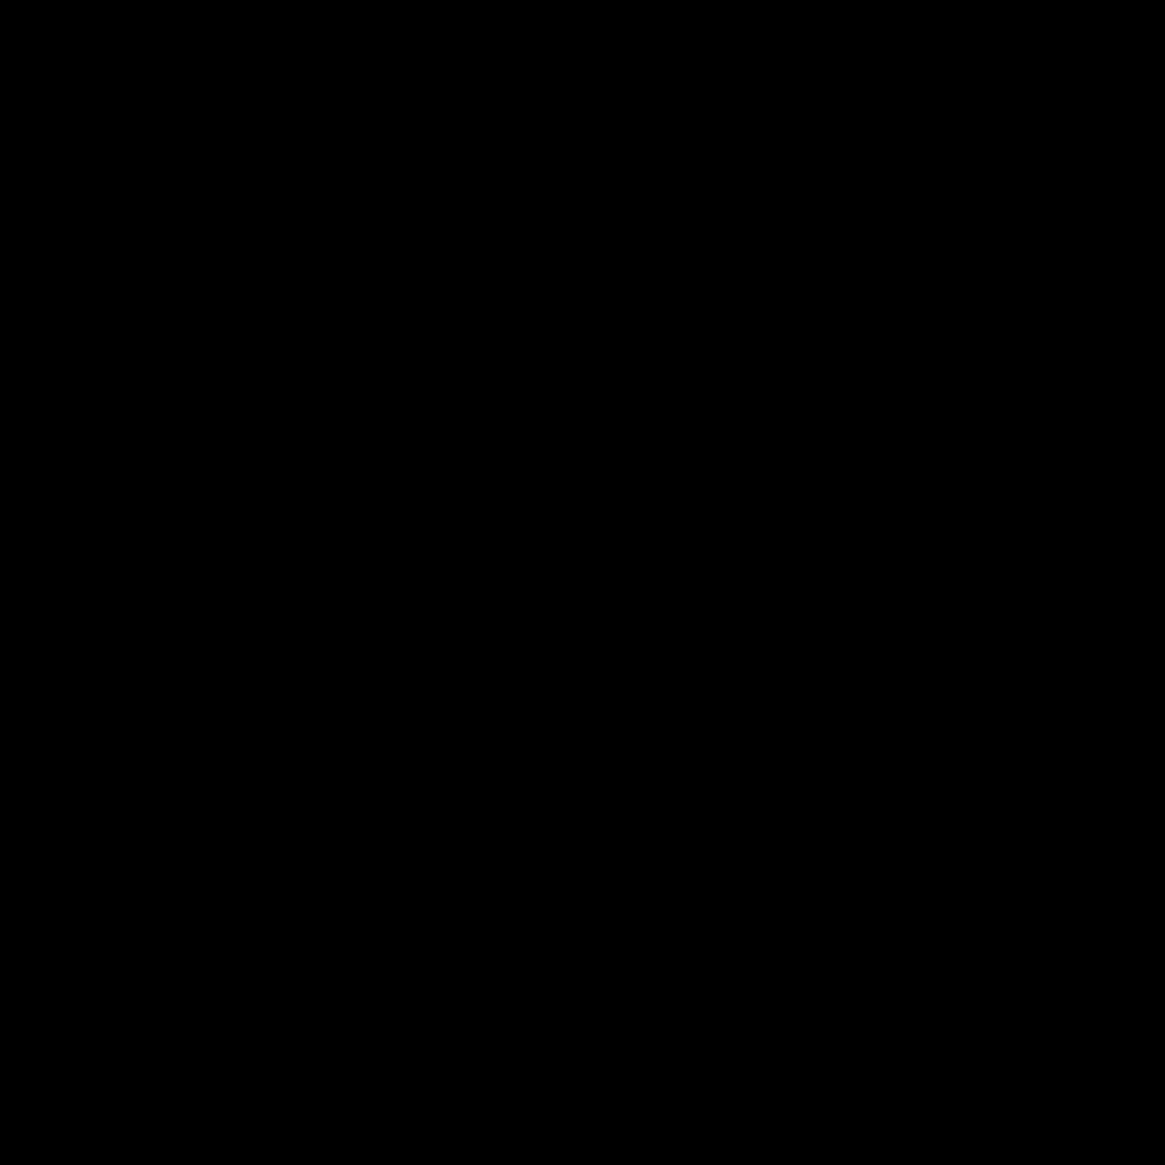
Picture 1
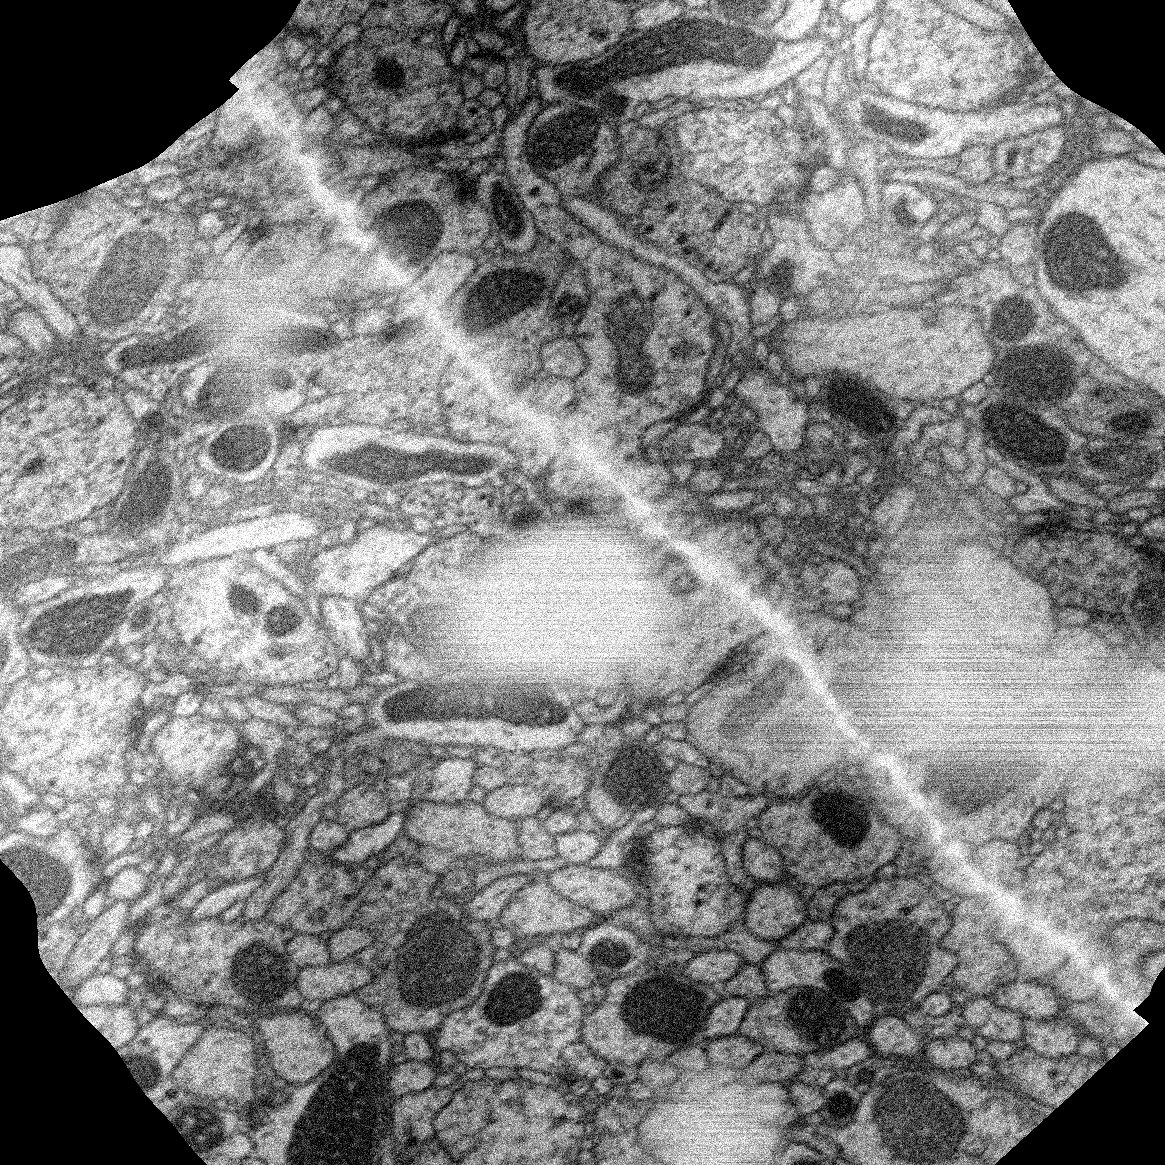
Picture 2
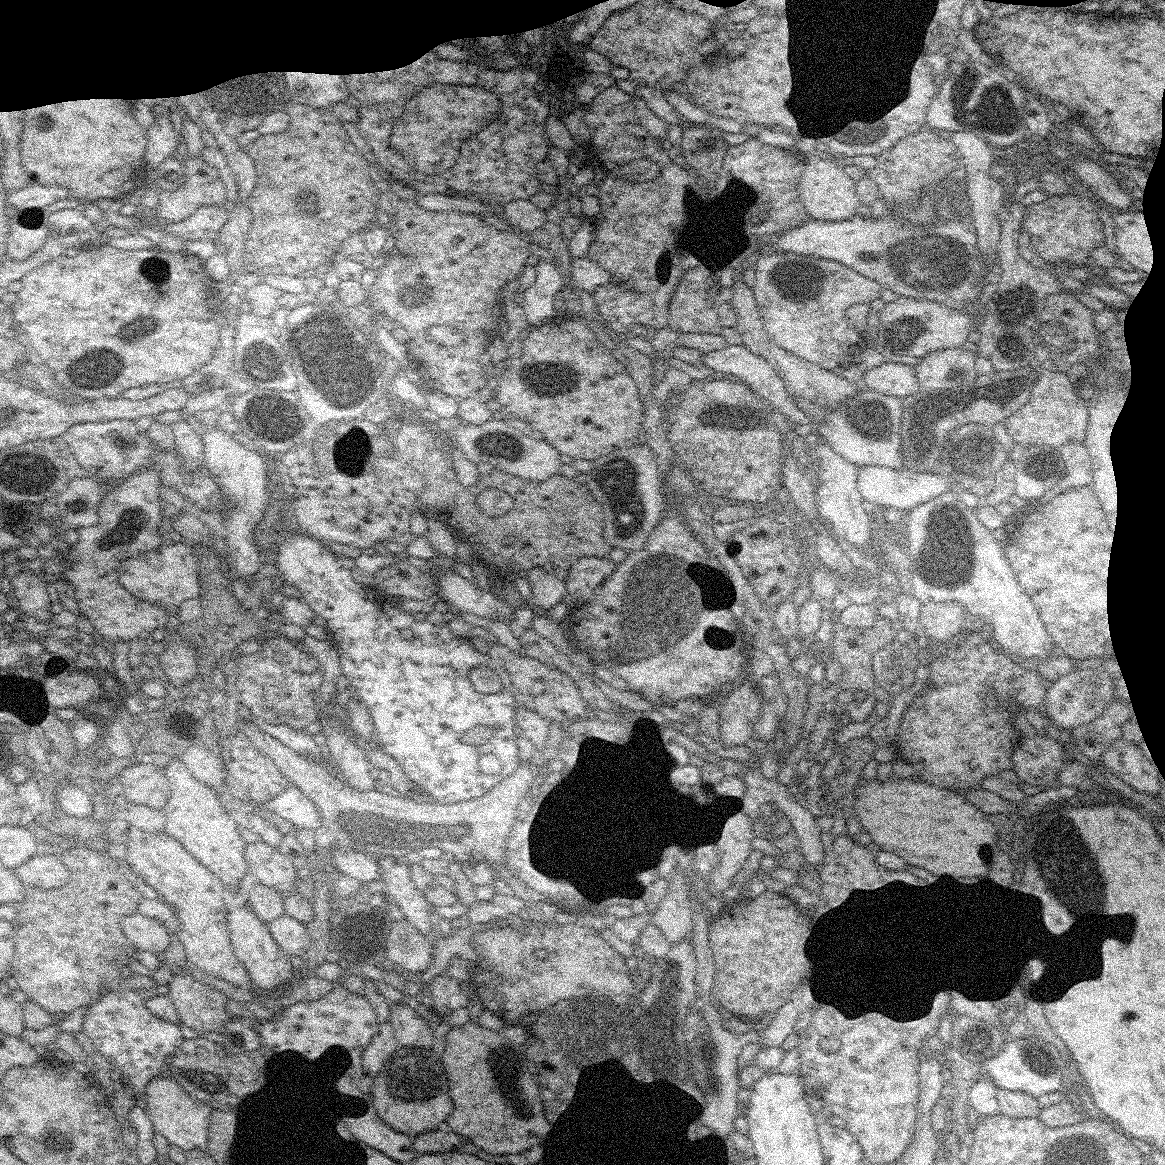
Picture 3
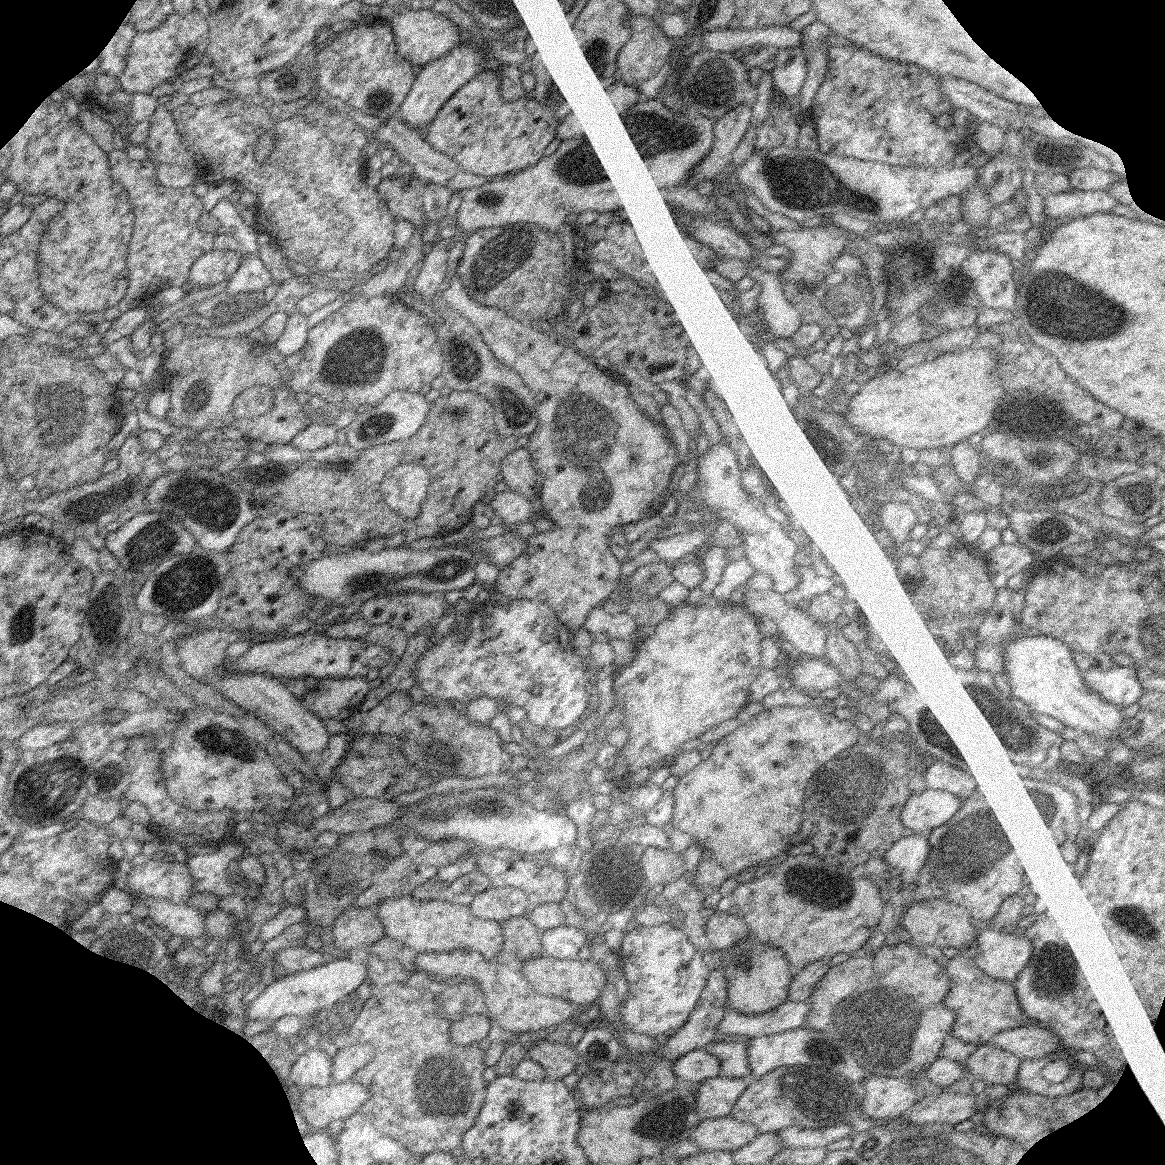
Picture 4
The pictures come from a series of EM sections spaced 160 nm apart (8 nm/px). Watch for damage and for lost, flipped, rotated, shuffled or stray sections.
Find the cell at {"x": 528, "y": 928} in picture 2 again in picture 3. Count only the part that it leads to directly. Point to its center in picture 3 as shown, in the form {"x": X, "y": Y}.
{"x": 197, "y": 895}

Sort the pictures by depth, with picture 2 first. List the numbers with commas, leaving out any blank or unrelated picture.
2, 4, 3

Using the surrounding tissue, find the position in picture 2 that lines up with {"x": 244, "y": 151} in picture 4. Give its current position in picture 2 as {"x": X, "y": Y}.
{"x": 327, "y": 2}

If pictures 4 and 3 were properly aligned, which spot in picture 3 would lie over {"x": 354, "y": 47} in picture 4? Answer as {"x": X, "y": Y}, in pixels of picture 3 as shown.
{"x": 777, "y": 166}

